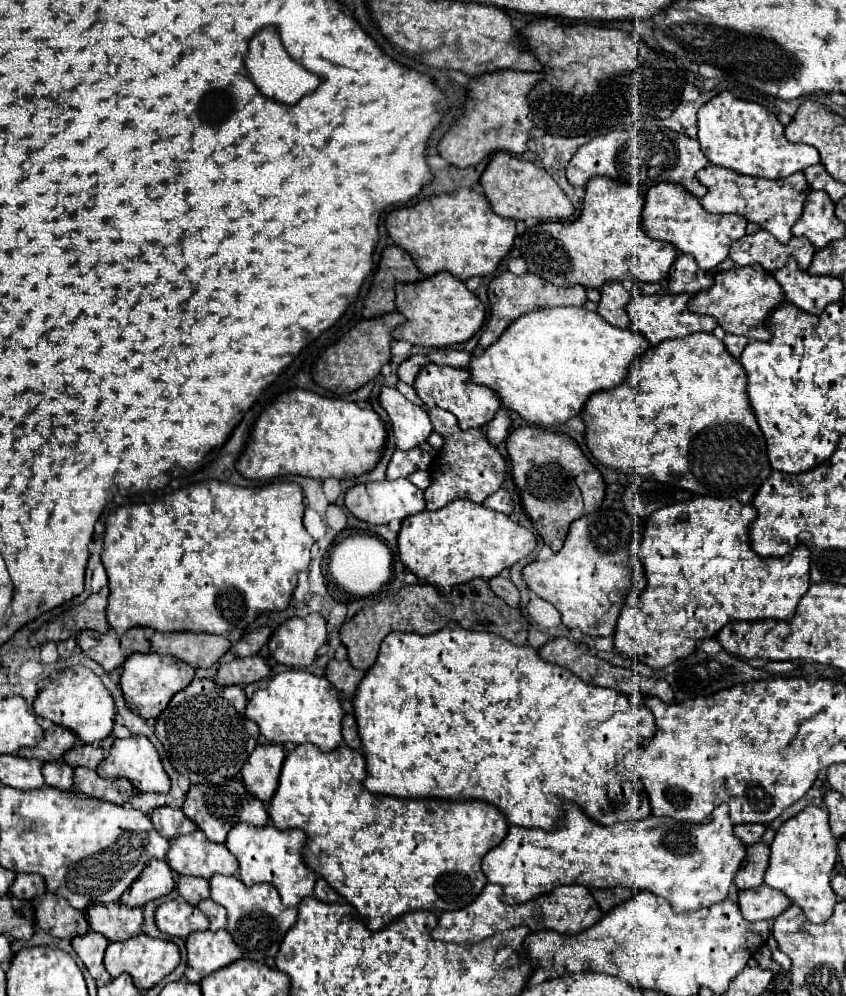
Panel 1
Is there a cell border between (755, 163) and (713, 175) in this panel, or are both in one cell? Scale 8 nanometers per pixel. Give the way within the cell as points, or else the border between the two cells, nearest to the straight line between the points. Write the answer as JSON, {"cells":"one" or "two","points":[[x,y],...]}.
{"cells":"two","points":[[710,165],[722,166],[739,174],[769,180],[785,179],[791,176],[791,174],[804,171]]}

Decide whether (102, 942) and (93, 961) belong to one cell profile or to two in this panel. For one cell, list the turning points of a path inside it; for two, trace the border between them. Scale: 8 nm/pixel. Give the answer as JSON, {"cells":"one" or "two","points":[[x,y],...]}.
{"cells":"one","points":[[89,950]]}

